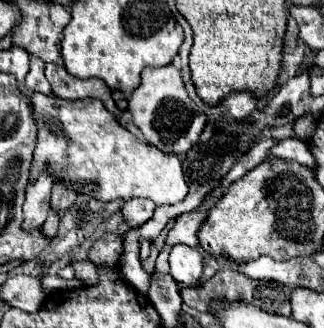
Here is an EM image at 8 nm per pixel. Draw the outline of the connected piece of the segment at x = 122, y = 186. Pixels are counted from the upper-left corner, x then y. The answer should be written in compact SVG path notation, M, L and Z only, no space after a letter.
M31 93L31 107L37 123L37 141L29 183L35 183L39 175L49 173L77 193L87 195L89 191L101 203L141 197L151 199L155 205L165 205L185 199L189 189L183 171L179 169L179 159L163 155L163 151L149 143L137 141L137 137L121 127L115 115L111 115L97 99L65 101L55 95Z

